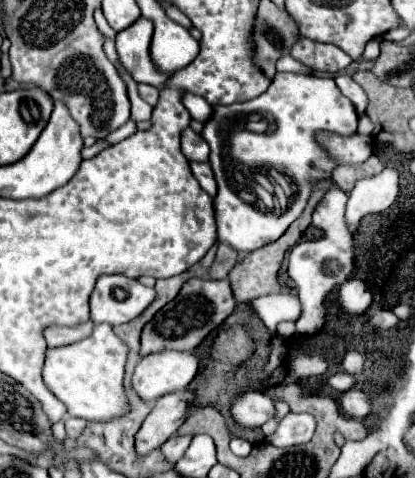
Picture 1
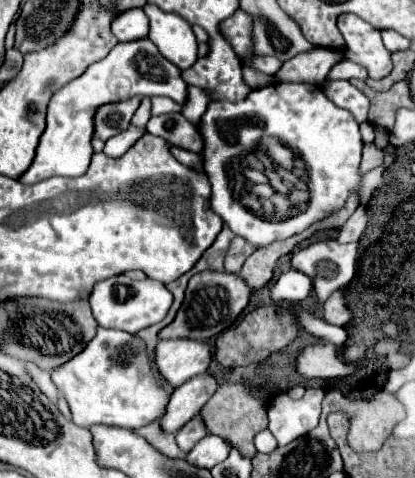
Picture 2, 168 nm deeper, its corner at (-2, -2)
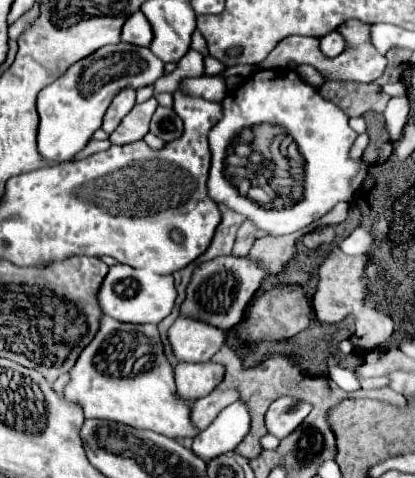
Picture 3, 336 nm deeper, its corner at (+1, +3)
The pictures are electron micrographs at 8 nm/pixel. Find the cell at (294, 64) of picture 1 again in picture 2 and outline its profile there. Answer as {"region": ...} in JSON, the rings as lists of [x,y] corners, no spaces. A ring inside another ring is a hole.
{"region":[[[255,57],[251,61],[251,65],[257,69],[257,71],[263,71],[265,75],[275,75],[281,67],[281,61],[277,57]]]}

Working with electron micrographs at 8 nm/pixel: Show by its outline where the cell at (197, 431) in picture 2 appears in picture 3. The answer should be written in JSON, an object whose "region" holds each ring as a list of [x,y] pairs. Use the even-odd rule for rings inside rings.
{"region":[[[214,390],[208,396],[192,402],[190,406],[190,420],[198,430],[204,430],[222,408],[226,408],[228,404],[238,400],[238,392],[236,390]]]}

